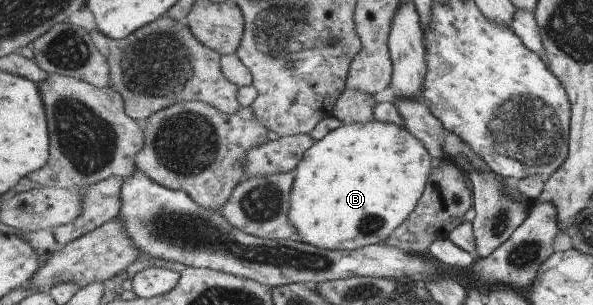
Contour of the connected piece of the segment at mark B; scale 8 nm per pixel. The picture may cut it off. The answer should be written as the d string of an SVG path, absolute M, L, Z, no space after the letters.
M374 119L369 123L352 123L333 130L314 143L294 170L296 178L289 217L297 228L295 239L330 250L354 250L384 243L421 201L432 174L432 157L425 144L398 123Z

